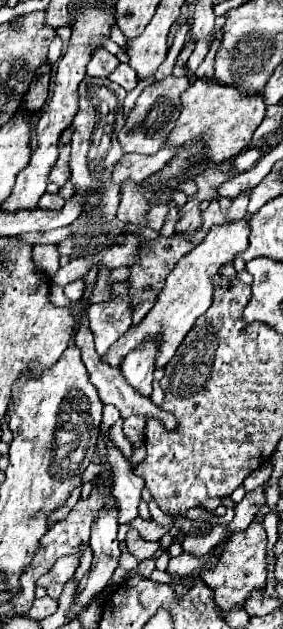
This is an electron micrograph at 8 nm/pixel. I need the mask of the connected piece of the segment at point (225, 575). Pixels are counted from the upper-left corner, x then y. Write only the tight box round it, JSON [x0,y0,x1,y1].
[167,522,267,612]

